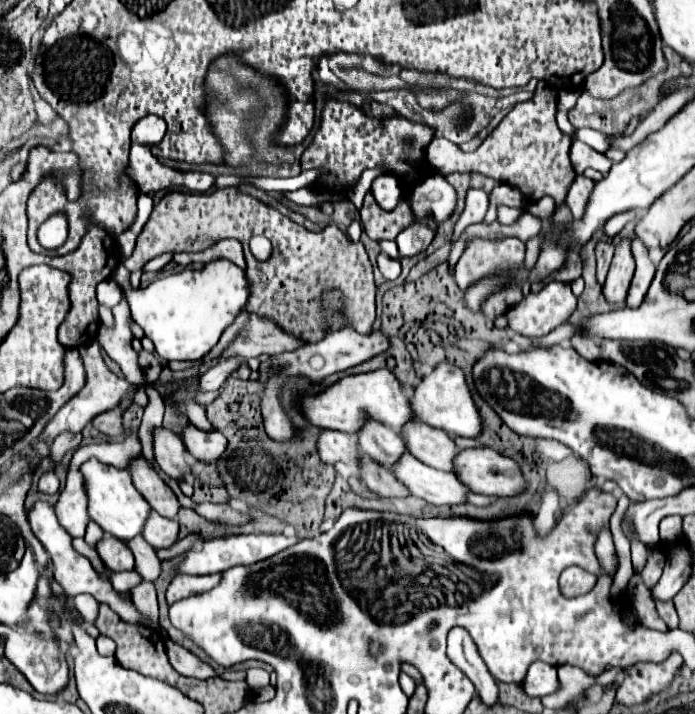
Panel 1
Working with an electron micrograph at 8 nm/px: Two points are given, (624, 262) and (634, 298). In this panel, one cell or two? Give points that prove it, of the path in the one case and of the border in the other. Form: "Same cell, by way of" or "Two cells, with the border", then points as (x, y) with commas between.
Two cells, with the border (625, 306), (627, 293), (635, 272), (635, 260), (632, 252), (633, 238)

